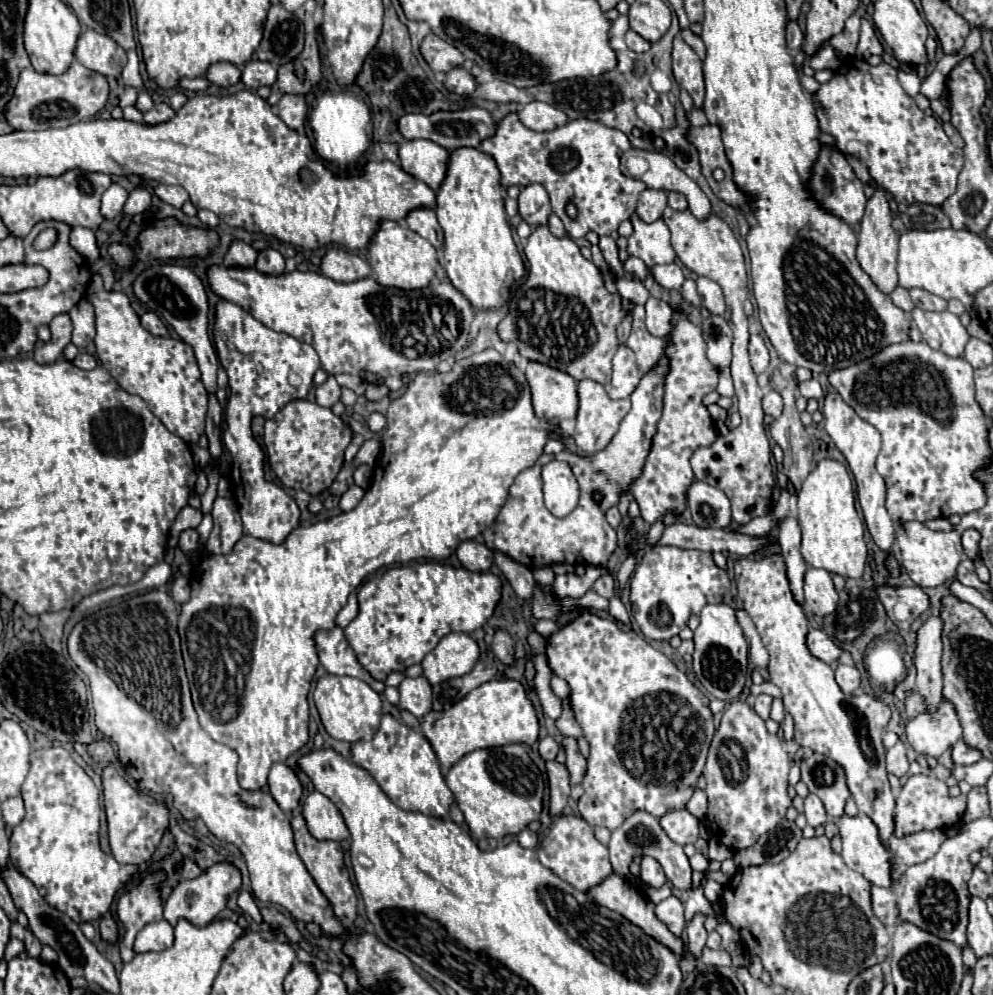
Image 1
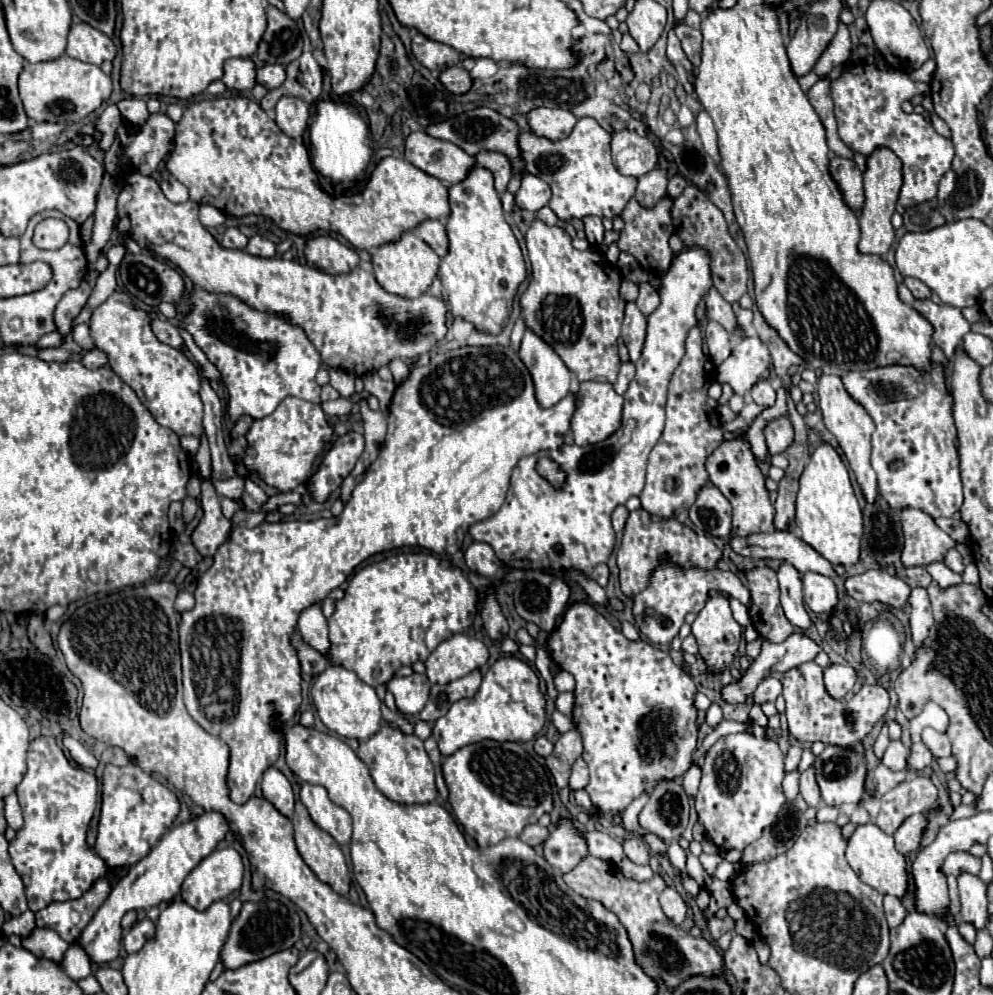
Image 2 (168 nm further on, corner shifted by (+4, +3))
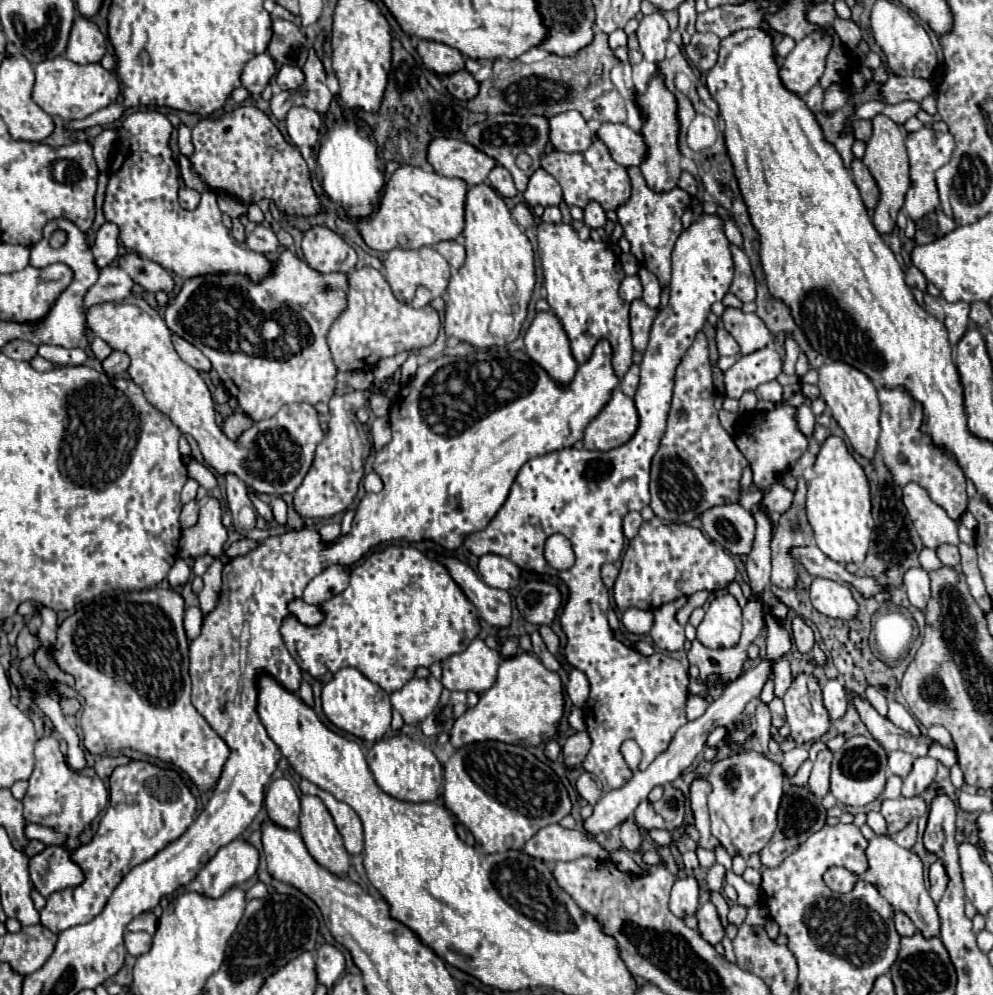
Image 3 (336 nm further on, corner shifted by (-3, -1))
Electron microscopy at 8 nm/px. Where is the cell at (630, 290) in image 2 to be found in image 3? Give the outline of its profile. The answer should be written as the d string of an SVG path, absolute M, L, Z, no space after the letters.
M625 276L625 280L621 282L621 298L627 300L627 302L633 302L637 298L641 298L641 280L637 276Z

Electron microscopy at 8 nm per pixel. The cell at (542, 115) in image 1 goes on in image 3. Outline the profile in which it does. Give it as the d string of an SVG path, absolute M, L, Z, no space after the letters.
M577 110L549 118L549 140L561 152L583 152L591 144L593 132Z

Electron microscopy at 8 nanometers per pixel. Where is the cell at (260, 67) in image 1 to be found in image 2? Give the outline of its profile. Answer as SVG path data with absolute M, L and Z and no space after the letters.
M266 64L266 66L260 66L260 68L258 68L256 82L262 84L264 88L268 88L268 90L278 88L284 80L286 80L286 70L284 70L284 66Z

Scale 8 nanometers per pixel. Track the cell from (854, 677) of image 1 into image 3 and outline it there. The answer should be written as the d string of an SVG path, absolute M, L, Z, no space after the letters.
M839 678L827 680L827 684L823 686L823 702L825 702L825 708L829 710L831 720L837 720L845 714L847 692L845 692L845 684Z

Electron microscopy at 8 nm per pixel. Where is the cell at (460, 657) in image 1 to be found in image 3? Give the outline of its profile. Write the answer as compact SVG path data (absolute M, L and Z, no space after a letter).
M475 638L463 652L441 662L441 684L447 690L473 690L481 694L493 686L499 664L501 654L491 650L481 638Z

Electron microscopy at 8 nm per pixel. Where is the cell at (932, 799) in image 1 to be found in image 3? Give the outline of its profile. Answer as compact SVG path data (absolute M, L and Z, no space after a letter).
M921 796L917 798L893 798L893 800L883 800L881 804L881 814L887 822L887 832L889 836L895 836L901 832L911 820L917 820L927 812L927 804Z

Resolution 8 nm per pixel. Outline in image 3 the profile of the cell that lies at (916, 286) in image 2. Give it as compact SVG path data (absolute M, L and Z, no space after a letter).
M911 266L911 268L907 270L907 284L909 284L911 288L919 288L921 292L927 292L927 280L925 280L925 276L923 276L915 266Z

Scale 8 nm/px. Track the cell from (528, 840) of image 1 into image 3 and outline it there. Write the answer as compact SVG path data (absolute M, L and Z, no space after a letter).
M559 824L541 828L523 848L529 856L535 856L543 862L569 862L577 860L581 856L597 858L597 860L609 860L611 852L601 846L593 836L575 830L575 828L563 828Z

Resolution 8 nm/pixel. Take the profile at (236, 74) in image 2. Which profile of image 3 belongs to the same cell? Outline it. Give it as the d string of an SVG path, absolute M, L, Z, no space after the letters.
M259 54L243 66L241 86L257 96L269 84L273 74L275 74L275 62L271 60L271 56L269 54Z

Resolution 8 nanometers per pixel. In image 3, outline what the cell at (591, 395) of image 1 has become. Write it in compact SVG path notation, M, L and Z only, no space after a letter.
M619 388L613 390L611 400L585 428L583 444L587 450L611 450L625 444L637 430L639 418L631 398Z

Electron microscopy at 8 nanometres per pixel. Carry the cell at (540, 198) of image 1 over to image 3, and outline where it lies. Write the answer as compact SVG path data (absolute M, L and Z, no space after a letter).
M541 168L531 176L529 186L523 192L523 196L525 196L525 202L531 208L533 206L543 206L543 208L547 208L547 206L559 206L559 202L563 198L559 182L551 174L541 170Z

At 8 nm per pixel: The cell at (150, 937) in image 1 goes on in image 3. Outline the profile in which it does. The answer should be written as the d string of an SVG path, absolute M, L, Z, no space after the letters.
M125 932L125 948L131 956L141 956L149 952L151 936L147 932Z

